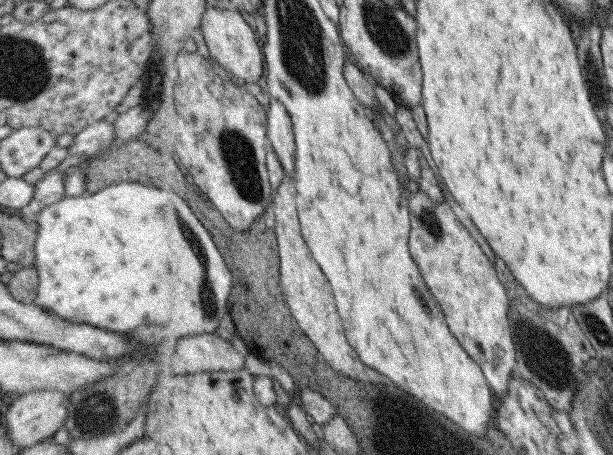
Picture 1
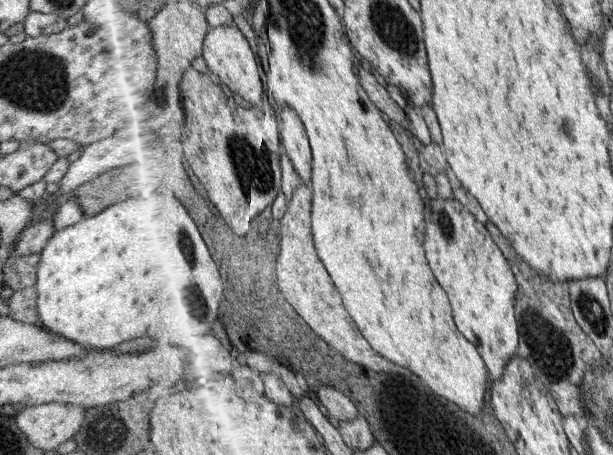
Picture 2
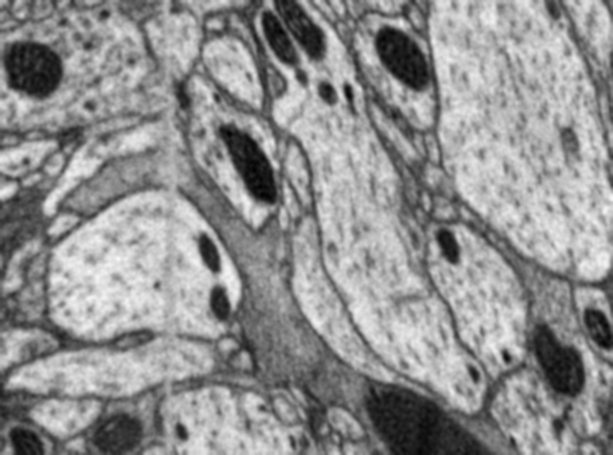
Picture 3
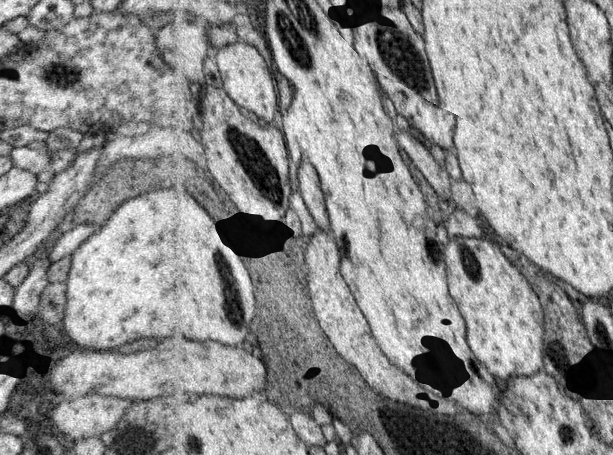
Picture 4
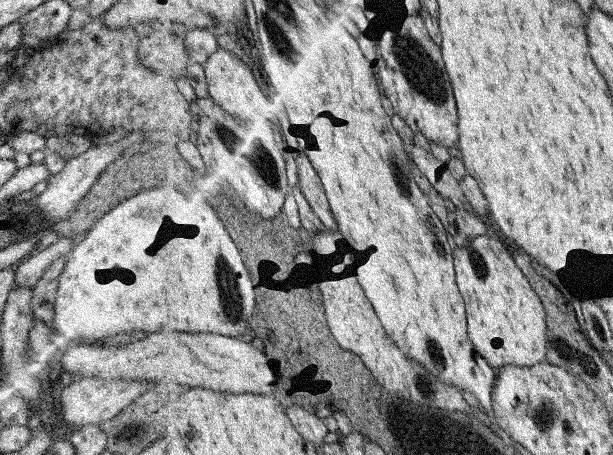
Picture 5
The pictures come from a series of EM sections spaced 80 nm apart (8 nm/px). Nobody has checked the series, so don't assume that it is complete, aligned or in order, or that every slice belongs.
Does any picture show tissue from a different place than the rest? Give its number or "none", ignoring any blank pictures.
none

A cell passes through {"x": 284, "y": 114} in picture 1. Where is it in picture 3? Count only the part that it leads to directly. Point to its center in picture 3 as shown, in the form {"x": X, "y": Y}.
{"x": 295, "y": 164}

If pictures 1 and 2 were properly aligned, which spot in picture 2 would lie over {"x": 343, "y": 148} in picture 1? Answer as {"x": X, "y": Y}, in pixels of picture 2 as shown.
{"x": 350, "y": 141}

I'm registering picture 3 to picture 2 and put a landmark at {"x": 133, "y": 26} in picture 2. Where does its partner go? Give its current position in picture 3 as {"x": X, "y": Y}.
{"x": 125, "y": 21}

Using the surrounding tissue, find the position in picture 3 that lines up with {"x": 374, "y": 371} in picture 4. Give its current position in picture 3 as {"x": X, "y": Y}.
{"x": 363, "y": 361}

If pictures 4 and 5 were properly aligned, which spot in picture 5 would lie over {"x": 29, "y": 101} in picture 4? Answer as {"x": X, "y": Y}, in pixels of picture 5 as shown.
{"x": 23, "y": 109}

